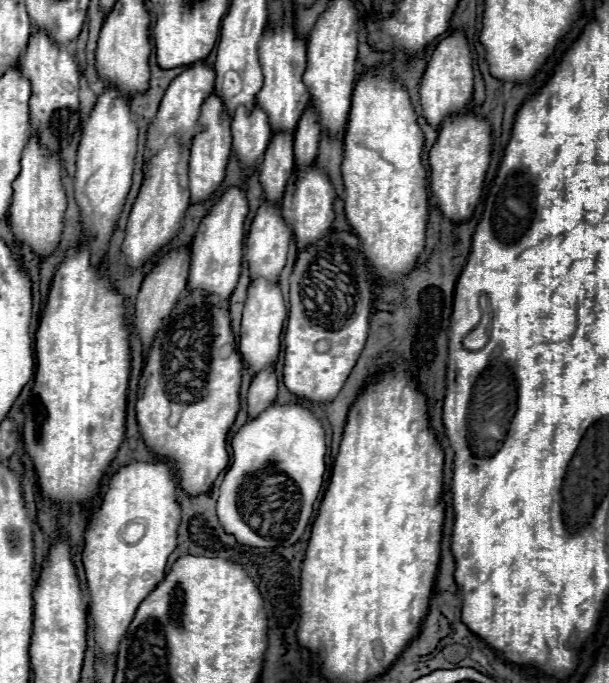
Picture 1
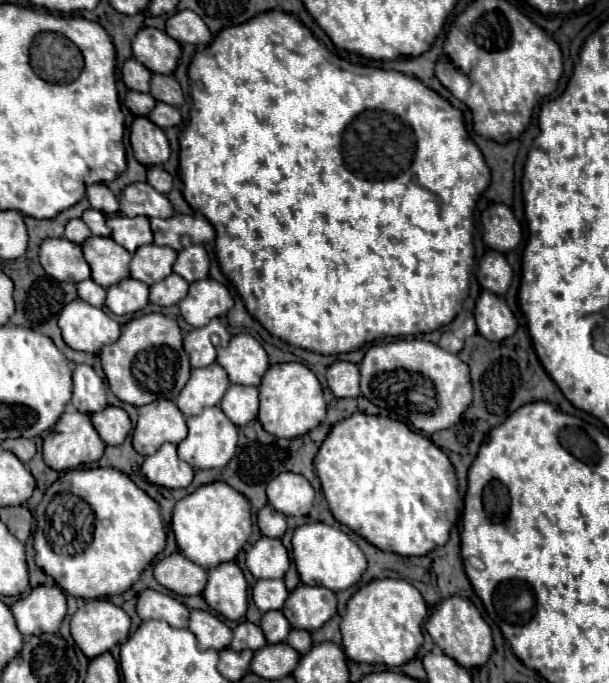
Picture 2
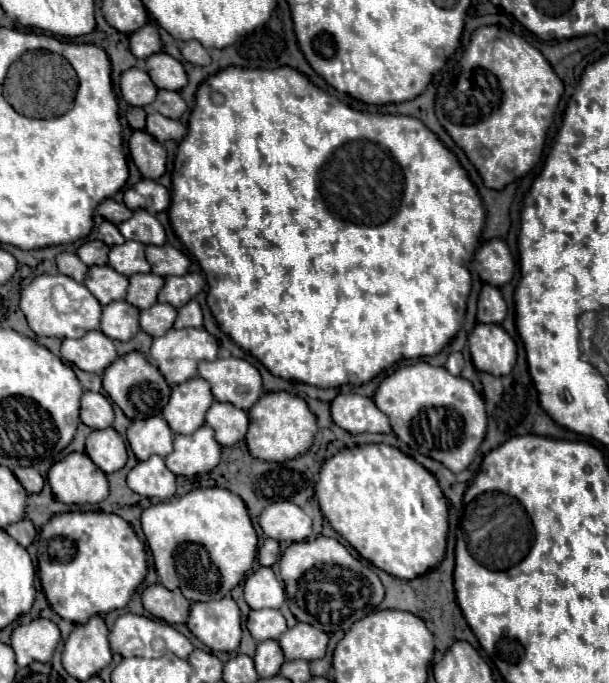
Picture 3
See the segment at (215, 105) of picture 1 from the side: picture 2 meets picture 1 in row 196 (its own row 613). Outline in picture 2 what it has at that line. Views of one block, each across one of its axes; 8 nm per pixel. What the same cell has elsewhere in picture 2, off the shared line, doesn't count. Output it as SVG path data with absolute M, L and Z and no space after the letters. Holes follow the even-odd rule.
M192 610L190 632L196 636L200 650L224 650L232 638L232 630L214 614L204 610Z

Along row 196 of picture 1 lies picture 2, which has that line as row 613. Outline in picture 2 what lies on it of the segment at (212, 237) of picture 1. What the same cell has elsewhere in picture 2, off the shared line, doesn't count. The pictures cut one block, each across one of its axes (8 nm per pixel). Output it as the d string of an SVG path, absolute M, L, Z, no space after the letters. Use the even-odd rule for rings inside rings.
M236 562L210 568L202 596L208 606L224 618L244 620L248 608L248 584Z

